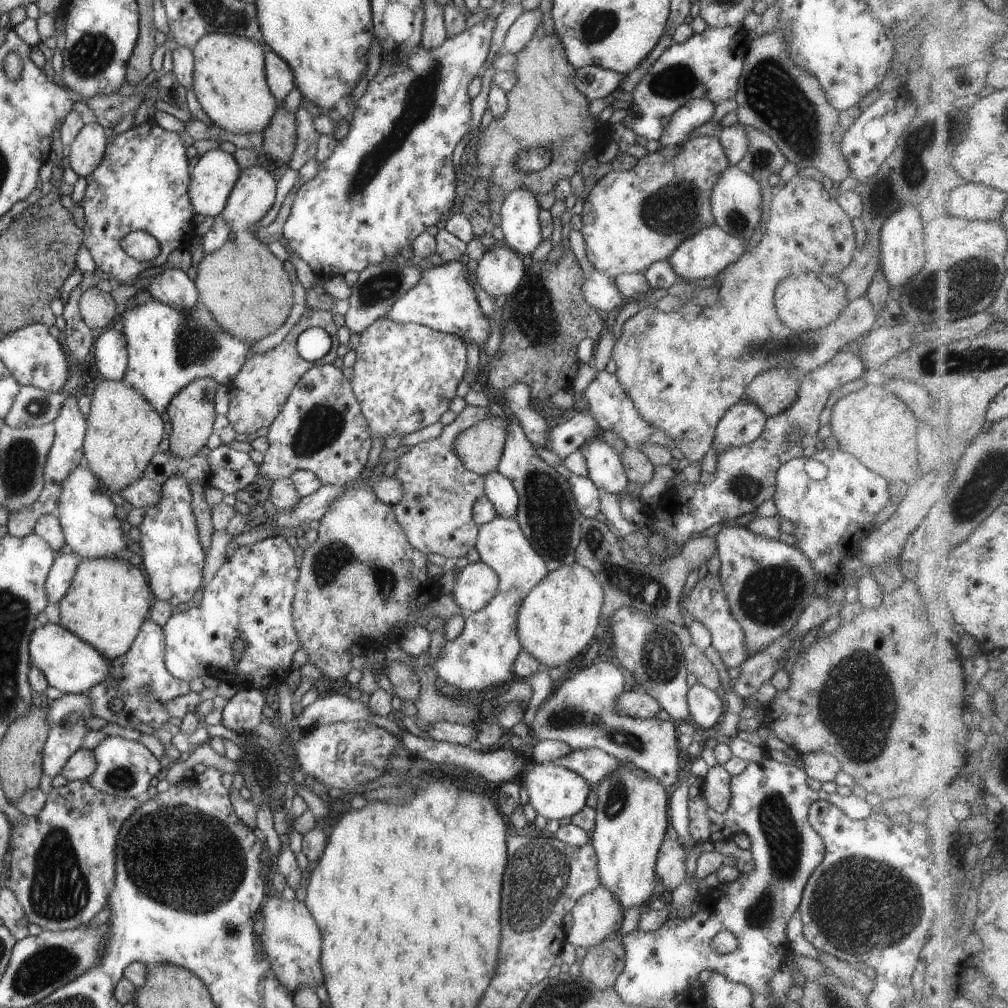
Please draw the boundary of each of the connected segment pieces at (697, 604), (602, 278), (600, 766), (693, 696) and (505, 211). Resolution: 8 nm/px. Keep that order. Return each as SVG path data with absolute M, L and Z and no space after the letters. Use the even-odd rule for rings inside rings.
M707 573L705 576L700 578L694 586L687 592L681 604L681 608L699 621L707 630L710 632L711 646L720 655L720 659L724 661L724 666L737 667L743 661L747 660L749 656L744 649L744 632L741 630L737 620L733 618L731 611L729 610L725 591L723 590L722 584L720 583L718 574Z
M594 270L588 278L584 277L581 290L585 302L601 314L619 309L626 302L615 281L599 271Z
M595 747L570 750L565 756L555 759L552 763L575 772L587 781L590 788L595 787L599 780L604 779L606 774L614 771L621 764L609 753Z
M697 682L688 688L686 703L691 723L703 733L717 725L725 710L715 691Z
M524 188L507 193L500 206L502 243L525 261L542 241L537 219L539 210L535 194Z

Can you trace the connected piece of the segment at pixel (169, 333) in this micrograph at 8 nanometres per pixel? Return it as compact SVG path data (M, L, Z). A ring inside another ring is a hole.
M131 300L119 310L118 318L123 323L121 334L126 340L128 354L126 371L120 380L134 388L159 414L165 412L175 393L193 379L211 377L217 384L228 385L245 362L247 349L253 343L227 334L199 300L193 308L183 310L177 310L173 306L155 300L135 306Z

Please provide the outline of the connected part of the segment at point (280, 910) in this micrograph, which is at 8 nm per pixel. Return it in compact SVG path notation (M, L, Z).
M269 896L265 899L267 901L261 904L258 914L264 922L260 944L276 979L292 994L299 986L315 988L317 984L323 982L323 974L319 966L321 936L313 922L314 918L304 902L299 902L297 899L286 901L278 896Z

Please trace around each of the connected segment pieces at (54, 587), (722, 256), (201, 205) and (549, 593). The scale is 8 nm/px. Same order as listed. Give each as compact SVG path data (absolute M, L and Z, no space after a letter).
M69 550L57 553L46 576L45 591L48 602L58 602L67 592L80 558Z
M711 223L702 229L699 229L693 236L685 239L675 250L666 258L679 276L679 279L699 280L699 278L709 278L716 276L727 265L735 262L747 247L740 238L723 232L717 225Z
M218 147L199 155L187 187L193 212L211 218L219 215L240 172L234 156Z
M573 562L549 571L519 605L516 633L520 646L547 668L581 657L597 628L601 605L601 585L587 568Z

